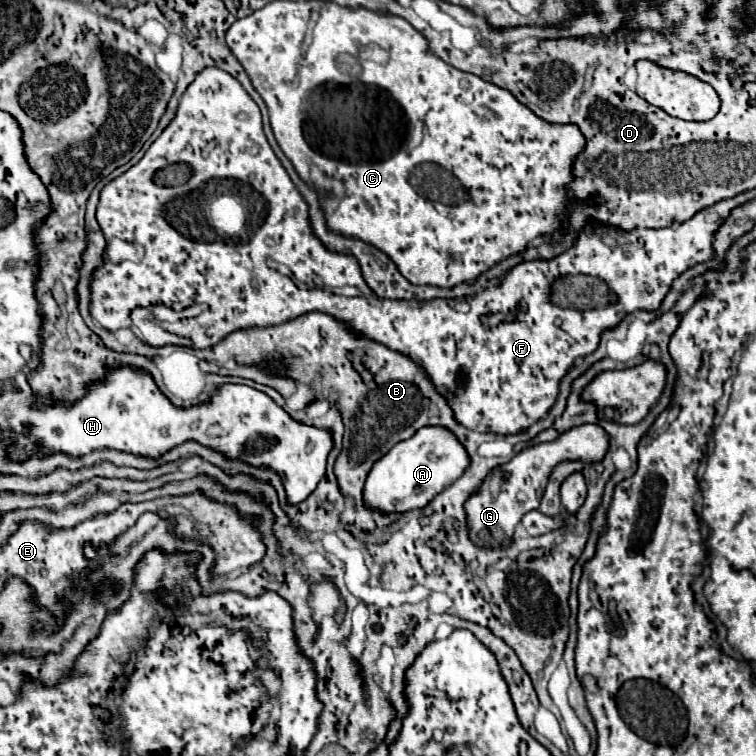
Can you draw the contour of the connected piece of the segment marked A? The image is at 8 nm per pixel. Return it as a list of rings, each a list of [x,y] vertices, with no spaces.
[[[423,426],[411,438],[397,442],[379,458],[365,482],[365,504],[381,512],[407,512],[423,508],[445,486],[455,482],[471,464],[469,452],[445,426]]]

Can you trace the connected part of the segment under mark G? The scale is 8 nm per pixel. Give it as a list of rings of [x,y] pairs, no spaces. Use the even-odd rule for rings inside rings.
[[[581,424],[581,426],[575,426],[567,432],[563,432],[553,442],[537,444],[533,448],[525,448],[523,452],[519,452],[511,462],[501,466],[507,472],[507,480],[501,486],[497,496],[489,494],[489,486],[483,486],[465,504],[467,516],[469,516],[469,534],[471,534],[473,542],[489,544],[493,548],[507,546],[511,542],[513,530],[515,530],[515,526],[521,518],[523,518],[525,530],[531,536],[539,536],[539,534],[547,534],[547,532],[563,528],[565,526],[563,516],[545,516],[545,514],[539,514],[539,510],[535,510],[535,508],[539,508],[541,496],[545,492],[545,484],[547,484],[553,468],[561,462],[567,462],[567,460],[569,462],[581,460],[581,462],[587,462],[587,464],[601,462],[605,458],[607,450],[609,450],[609,446],[611,446],[611,438],[599,424]]]

